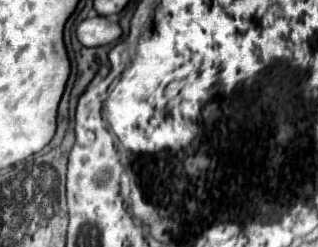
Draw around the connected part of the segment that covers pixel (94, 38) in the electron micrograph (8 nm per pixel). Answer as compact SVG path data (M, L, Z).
M92 17L84 19L78 29L76 37L84 47L100 47L118 41L122 35L122 29L116 21L108 21L106 17Z

